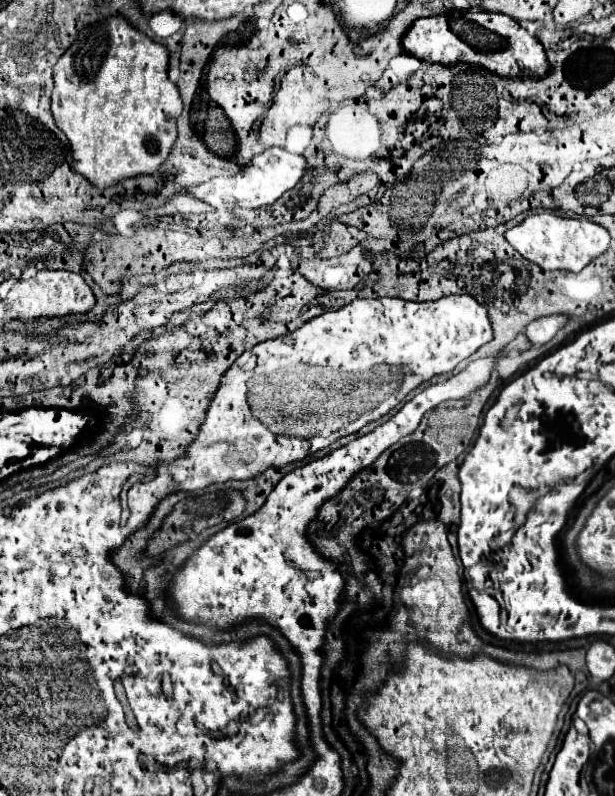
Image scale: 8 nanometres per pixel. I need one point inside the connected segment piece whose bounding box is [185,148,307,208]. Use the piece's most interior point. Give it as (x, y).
(260, 182)

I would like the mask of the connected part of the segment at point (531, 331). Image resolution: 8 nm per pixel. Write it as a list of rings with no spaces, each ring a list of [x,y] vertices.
[[[547,316],[547,318],[541,318],[541,320],[535,320],[527,326],[525,334],[527,338],[537,346],[537,344],[545,344],[549,342],[557,330],[567,322],[567,316]]]

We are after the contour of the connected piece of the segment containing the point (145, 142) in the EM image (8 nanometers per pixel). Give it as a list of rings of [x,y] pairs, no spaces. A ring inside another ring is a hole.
[[[109,16],[105,20],[99,20],[95,24],[89,24],[87,28],[83,28],[77,36],[77,40],[65,50],[65,54],[57,60],[55,68],[53,68],[53,80],[55,80],[55,88],[53,88],[53,96],[51,96],[51,112],[55,116],[55,122],[57,126],[67,134],[69,138],[69,144],[71,144],[71,152],[73,152],[73,168],[75,172],[83,174],[91,184],[95,184],[97,188],[107,188],[123,178],[131,178],[131,176],[137,176],[137,174],[151,174],[155,172],[169,156],[171,152],[171,146],[177,138],[177,118],[183,110],[183,104],[181,104],[181,96],[179,96],[179,90],[177,86],[169,80],[167,76],[167,68],[169,68],[169,50],[151,40],[147,34],[139,32],[127,18],[123,16]]]

